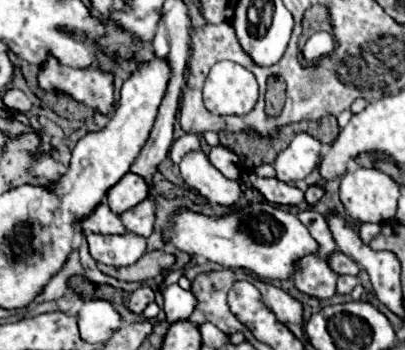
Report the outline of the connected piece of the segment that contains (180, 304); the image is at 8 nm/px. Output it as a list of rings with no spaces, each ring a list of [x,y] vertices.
[[[177,283],[169,285],[167,291],[163,293],[163,297],[165,297],[163,311],[165,311],[167,323],[175,323],[175,321],[187,319],[193,313],[193,307],[197,303],[195,297],[193,297],[193,293],[181,289]]]

